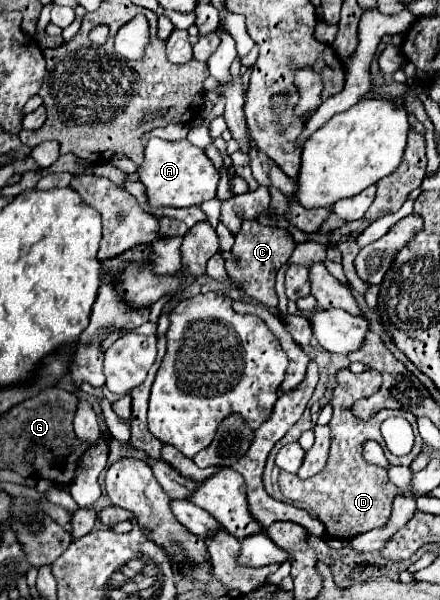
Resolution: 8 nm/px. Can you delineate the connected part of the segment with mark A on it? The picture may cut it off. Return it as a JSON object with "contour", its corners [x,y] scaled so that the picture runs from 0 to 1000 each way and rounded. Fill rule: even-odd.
{"contour":[[[343,228],[330,238],[330,268],[311,278],[316,302],[330,308],[339,342],[361,345],[439,345],[457,342],[489,328],[498,288],[484,272],[470,265],[461,248],[443,245],[425,232],[416,235],[375,235]]]}

